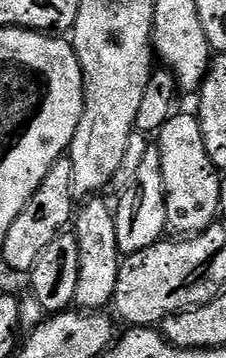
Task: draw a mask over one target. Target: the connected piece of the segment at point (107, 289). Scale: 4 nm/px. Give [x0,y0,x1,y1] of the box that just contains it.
[75,196,123,312]

